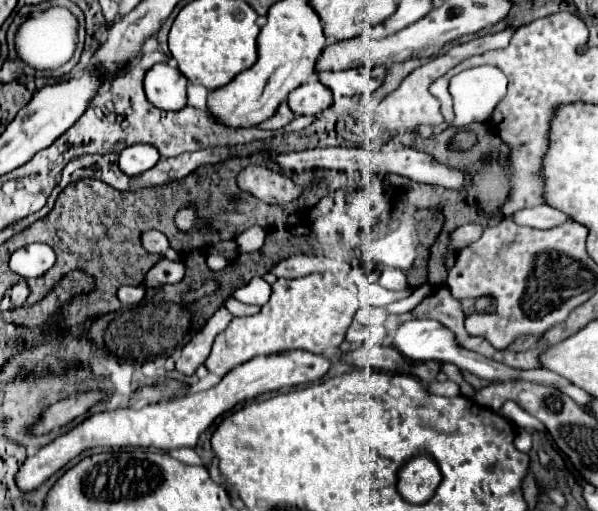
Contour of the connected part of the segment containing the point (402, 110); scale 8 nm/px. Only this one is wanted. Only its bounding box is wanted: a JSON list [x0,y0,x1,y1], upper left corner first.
[377,28,517,130]

